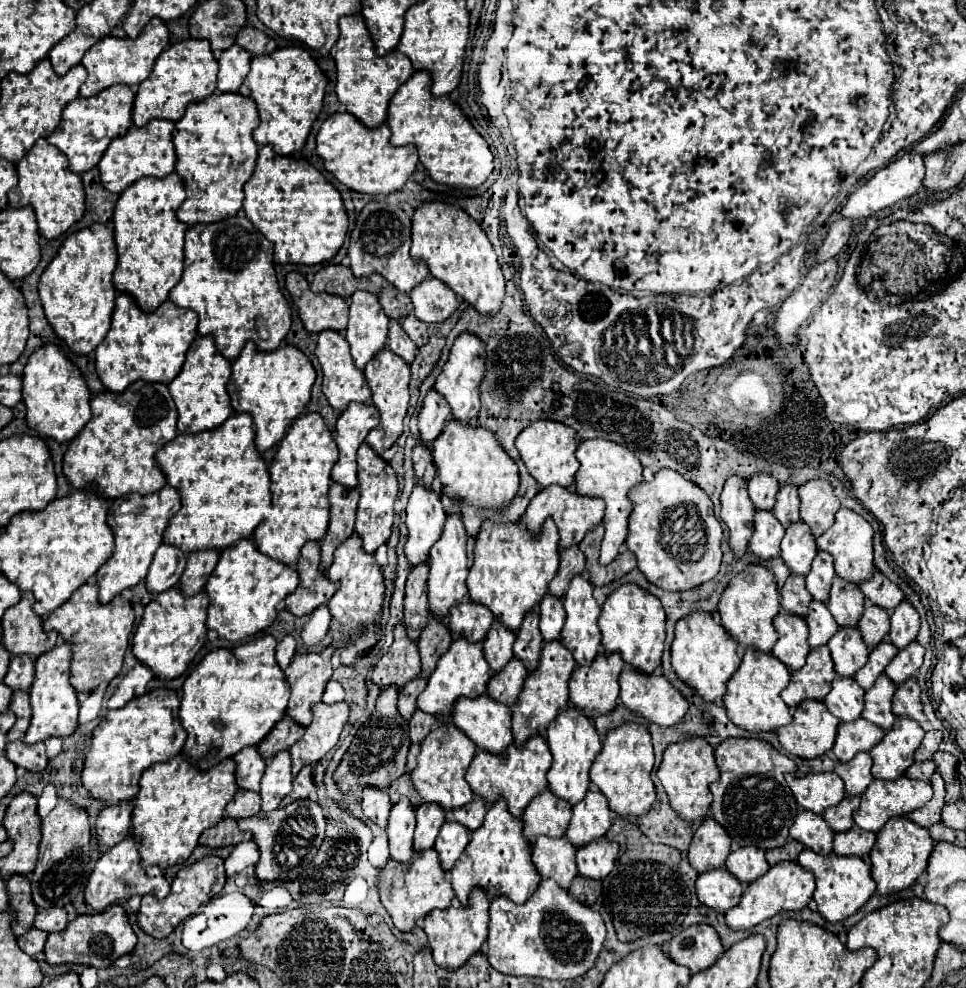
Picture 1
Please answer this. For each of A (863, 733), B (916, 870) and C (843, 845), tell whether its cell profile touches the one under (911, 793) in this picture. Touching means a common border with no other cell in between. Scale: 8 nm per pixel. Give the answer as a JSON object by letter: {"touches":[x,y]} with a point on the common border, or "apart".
{"A":"apart","B":{"touches":[889,820]},"C":{"touches":[866,830]}}

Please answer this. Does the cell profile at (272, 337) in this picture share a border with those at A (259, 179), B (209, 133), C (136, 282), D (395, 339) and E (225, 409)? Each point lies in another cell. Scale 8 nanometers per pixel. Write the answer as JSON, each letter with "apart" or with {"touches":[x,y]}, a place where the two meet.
{"A":{"touches":[261,233]},"B":{"touches":[213,222]},"C":{"touches":[183,263]},"D":"apart","E":{"touches":[215,346]}}

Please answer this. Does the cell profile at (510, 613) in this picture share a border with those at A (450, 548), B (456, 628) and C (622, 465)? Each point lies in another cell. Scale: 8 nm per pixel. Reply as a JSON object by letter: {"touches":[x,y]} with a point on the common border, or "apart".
{"A":{"touches":[466,580]},"B":{"touches":[485,607]},"C":"apart"}

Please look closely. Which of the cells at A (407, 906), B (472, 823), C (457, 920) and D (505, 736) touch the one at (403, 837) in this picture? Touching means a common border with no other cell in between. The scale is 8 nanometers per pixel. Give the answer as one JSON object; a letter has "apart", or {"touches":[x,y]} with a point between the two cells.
{"A":{"touches":[402,864]},"B":"apart","C":"apart","D":"apart"}

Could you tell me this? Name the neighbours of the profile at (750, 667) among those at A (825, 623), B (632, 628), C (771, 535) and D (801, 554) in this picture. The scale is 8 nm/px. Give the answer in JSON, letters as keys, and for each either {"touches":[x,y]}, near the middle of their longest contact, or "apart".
{"A":"apart","B":"apart","C":"apart","D":"apart"}

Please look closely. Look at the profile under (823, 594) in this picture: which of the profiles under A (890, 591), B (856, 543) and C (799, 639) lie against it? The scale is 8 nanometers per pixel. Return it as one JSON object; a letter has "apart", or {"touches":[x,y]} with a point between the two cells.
{"A":"apart","B":{"touches":[831,559]},"C":"apart"}

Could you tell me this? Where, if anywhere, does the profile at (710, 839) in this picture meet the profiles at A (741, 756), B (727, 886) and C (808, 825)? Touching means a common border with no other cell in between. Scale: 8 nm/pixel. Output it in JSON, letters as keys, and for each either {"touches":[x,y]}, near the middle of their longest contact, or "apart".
{"A":{"touches":[722,828]},"B":{"touches":[711,869]},"C":"apart"}

